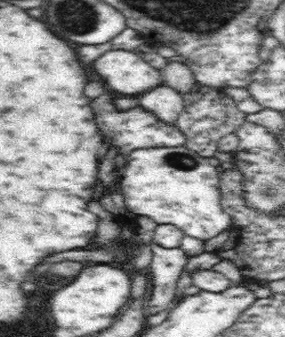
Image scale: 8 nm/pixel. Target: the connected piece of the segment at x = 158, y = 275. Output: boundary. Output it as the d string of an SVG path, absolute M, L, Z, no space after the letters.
M152 244L151 250L153 256L147 271L153 276L153 292L143 306L143 312L147 315L165 312L175 302L177 283L192 257L181 247L163 248L158 244Z

